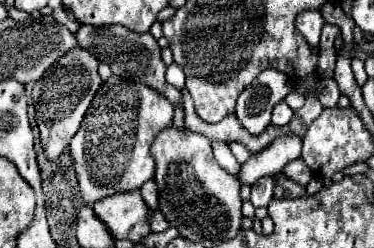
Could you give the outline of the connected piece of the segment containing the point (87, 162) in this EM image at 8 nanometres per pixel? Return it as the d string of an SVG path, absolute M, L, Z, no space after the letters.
M108 80L100 86L88 114L70 142L70 154L76 164L78 188L86 204L94 204L110 194L140 188L154 176L154 160L150 146L156 136L172 126L174 106L156 90L144 84L128 84Z

